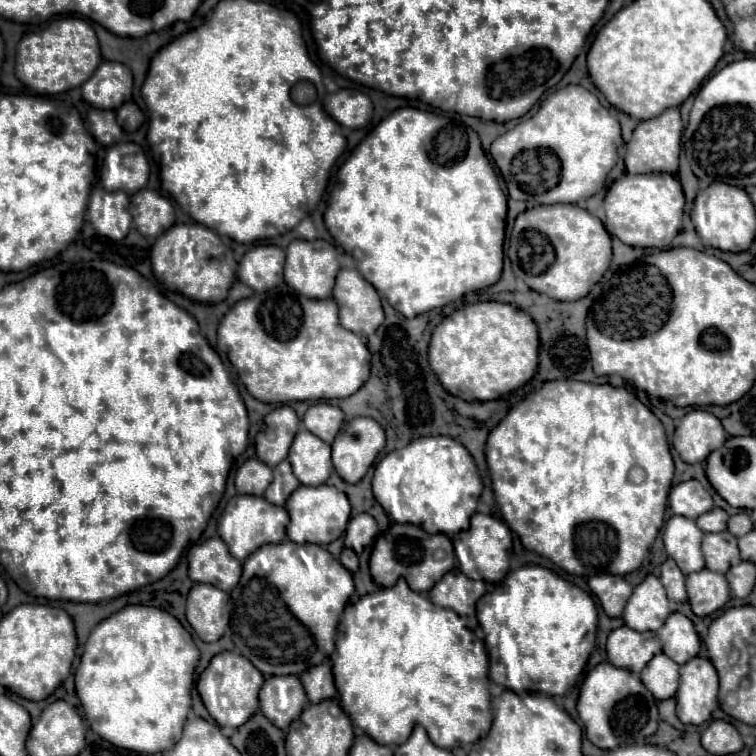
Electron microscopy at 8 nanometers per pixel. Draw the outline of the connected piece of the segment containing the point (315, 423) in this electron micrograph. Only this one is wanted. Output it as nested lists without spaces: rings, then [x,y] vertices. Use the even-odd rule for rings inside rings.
[[[319,403],[319,405],[311,405],[303,417],[303,425],[315,433],[319,439],[331,443],[337,435],[337,431],[343,425],[343,411],[335,405],[329,403]]]

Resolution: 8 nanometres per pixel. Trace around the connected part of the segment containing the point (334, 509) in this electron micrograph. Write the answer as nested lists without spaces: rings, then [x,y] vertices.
[[[301,485],[293,491],[293,495],[287,499],[285,505],[289,513],[289,525],[287,525],[287,537],[293,543],[317,543],[317,545],[329,545],[335,539],[339,539],[345,533],[349,515],[351,515],[351,505],[345,493],[331,485],[319,485],[319,487],[307,487]]]

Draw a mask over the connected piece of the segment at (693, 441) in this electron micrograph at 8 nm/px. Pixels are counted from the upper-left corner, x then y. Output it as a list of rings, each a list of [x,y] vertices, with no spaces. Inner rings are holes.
[[[689,411],[675,429],[673,447],[685,463],[701,463],[707,455],[727,441],[721,421],[709,411]]]

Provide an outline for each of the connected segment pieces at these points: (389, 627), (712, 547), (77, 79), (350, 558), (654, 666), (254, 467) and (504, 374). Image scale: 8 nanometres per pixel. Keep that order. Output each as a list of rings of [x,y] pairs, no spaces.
[[[399,579],[397,585],[361,597],[357,603],[347,605],[341,617],[335,639],[335,653],[331,655],[332,671],[340,704],[371,739],[381,745],[401,745],[411,735],[415,725],[423,725],[443,749],[455,745],[475,743],[489,733],[491,695],[489,695],[489,661],[481,639],[475,637],[473,617],[461,617],[453,609],[433,605],[425,595],[415,593]]]
[[[729,531],[707,533],[703,537],[703,555],[705,555],[705,567],[717,573],[727,573],[731,565],[737,565],[741,561],[737,549],[737,537],[731,535]]]
[[[65,17],[65,19],[55,19],[41,33],[29,33],[21,39],[17,47],[15,75],[29,89],[41,95],[57,95],[83,85],[83,81],[91,77],[91,73],[97,69],[99,63],[101,63],[101,53],[93,27],[83,19]]]
[[[347,547],[341,551],[339,561],[341,561],[349,571],[357,571],[357,567],[359,567],[359,559],[357,559],[355,551],[353,551],[353,549],[347,549]]]
[[[659,653],[647,663],[647,669],[643,669],[641,681],[655,699],[669,699],[675,695],[679,685],[679,665],[675,665],[675,661],[671,661],[667,655]]]
[[[247,459],[235,475],[235,487],[239,495],[261,497],[271,481],[273,481],[271,467],[263,465],[263,461],[259,459]]]
[[[499,301],[473,303],[443,319],[429,343],[429,365],[441,385],[465,401],[491,401],[523,387],[537,371],[539,331],[531,315]]]

